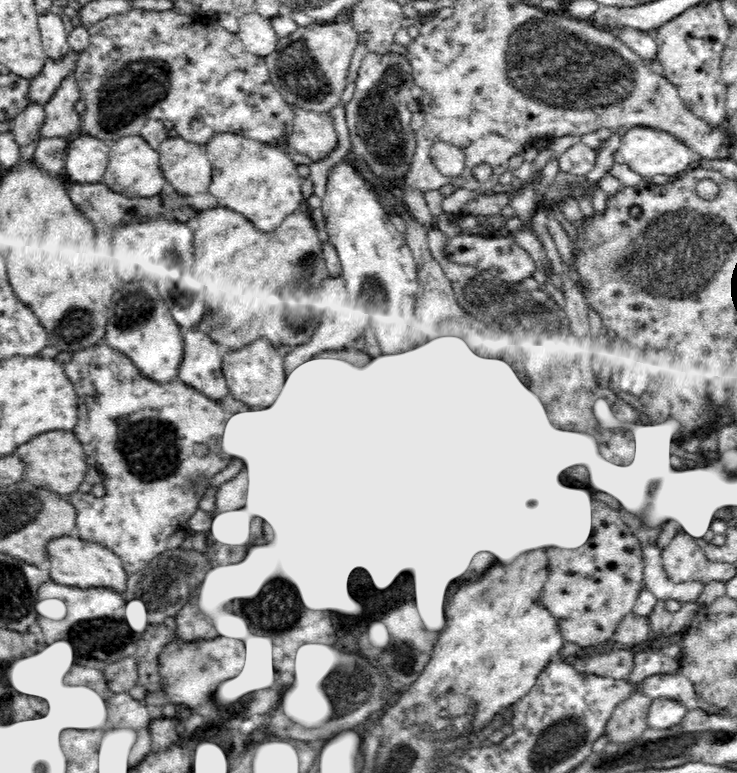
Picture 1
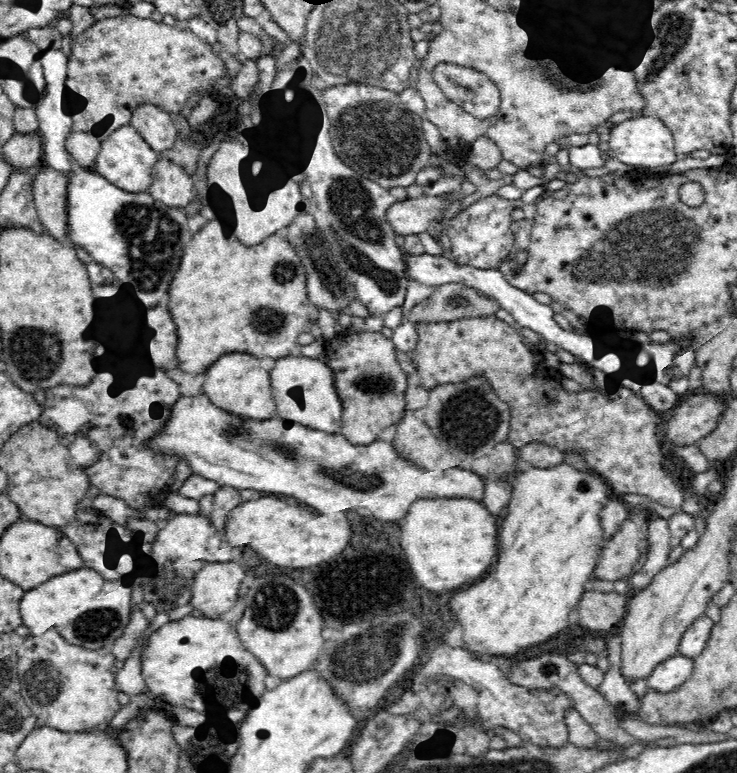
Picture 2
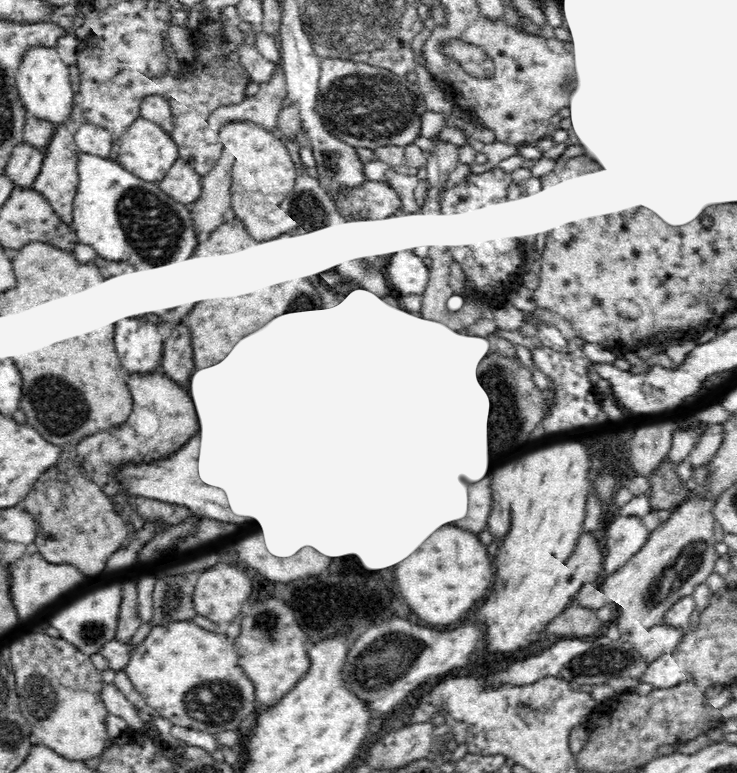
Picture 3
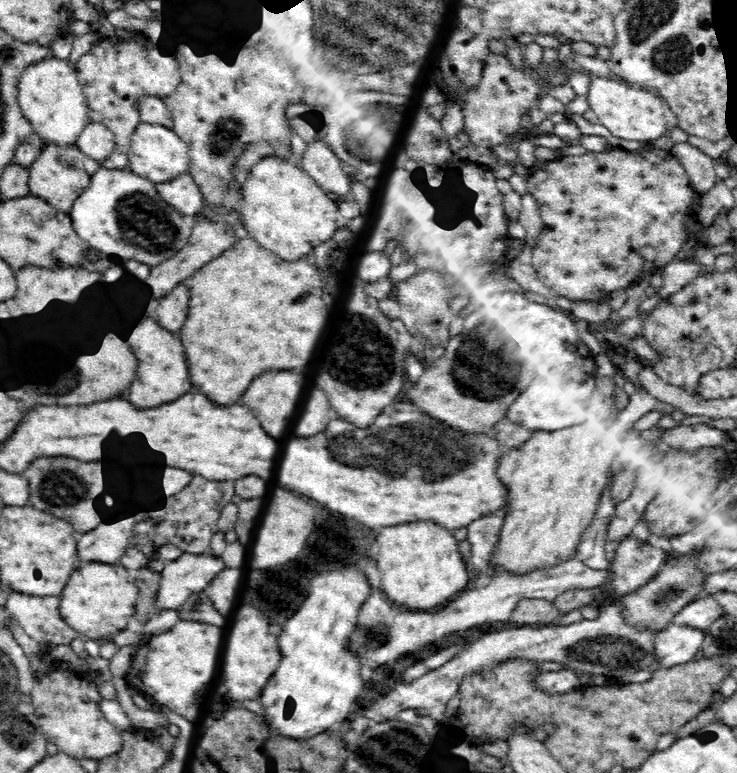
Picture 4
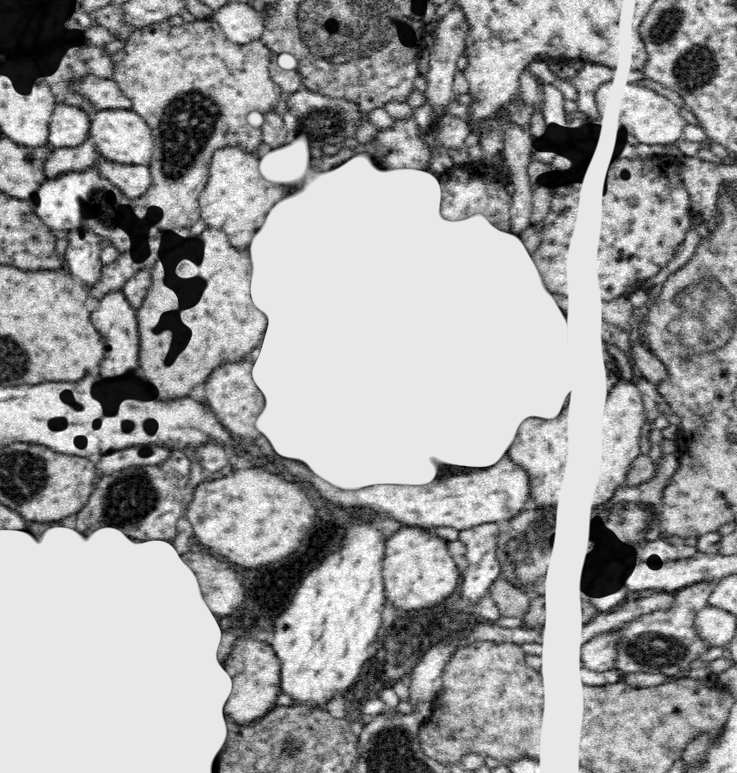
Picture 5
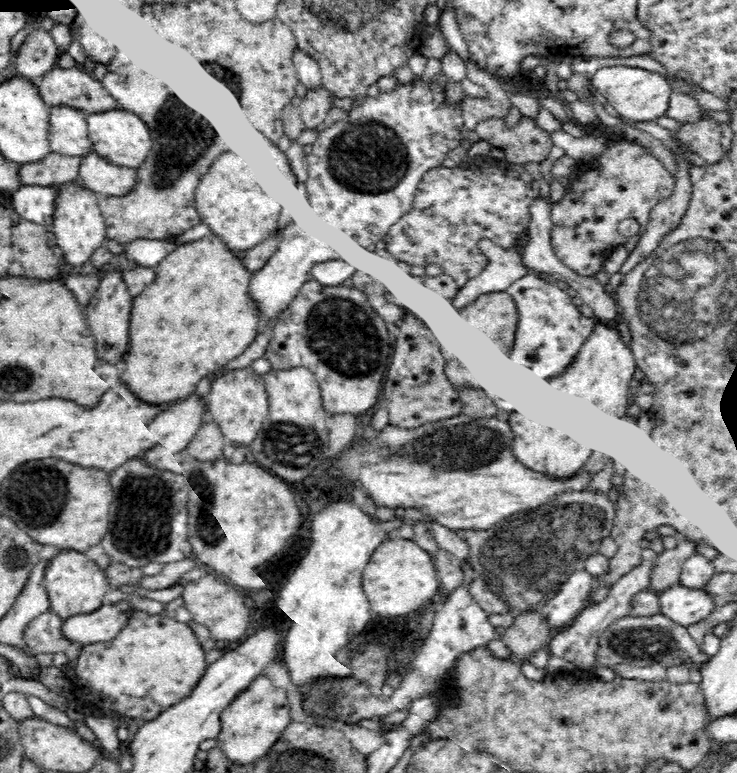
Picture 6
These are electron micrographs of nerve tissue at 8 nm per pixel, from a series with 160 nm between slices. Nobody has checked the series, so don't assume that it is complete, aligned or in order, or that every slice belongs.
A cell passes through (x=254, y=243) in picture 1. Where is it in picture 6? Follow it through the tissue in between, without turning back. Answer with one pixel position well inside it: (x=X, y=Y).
(x=198, y=317)

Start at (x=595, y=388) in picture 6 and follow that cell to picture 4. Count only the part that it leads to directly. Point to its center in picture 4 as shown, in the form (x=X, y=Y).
(x=555, y=479)

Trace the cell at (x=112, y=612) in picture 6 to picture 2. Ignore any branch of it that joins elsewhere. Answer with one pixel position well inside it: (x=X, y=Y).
(x=190, y=542)

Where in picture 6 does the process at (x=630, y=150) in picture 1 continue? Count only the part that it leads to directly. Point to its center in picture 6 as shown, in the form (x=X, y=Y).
(x=642, y=96)

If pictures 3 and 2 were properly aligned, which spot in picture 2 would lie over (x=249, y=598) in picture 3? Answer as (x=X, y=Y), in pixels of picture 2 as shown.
(x=252, y=585)

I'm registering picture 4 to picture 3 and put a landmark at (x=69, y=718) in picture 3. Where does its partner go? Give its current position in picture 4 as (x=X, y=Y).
(x=81, y=716)

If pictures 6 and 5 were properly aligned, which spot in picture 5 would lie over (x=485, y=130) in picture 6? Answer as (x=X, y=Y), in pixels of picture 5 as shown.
(x=482, y=141)

